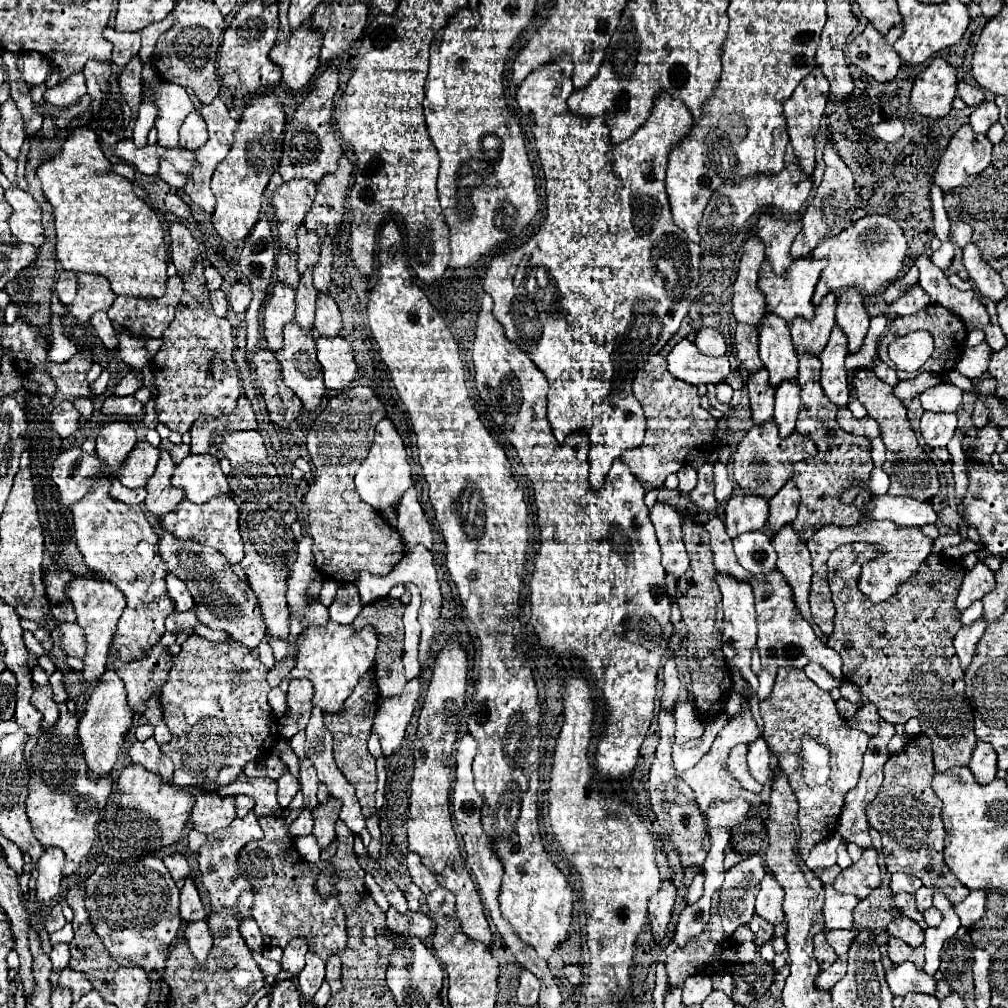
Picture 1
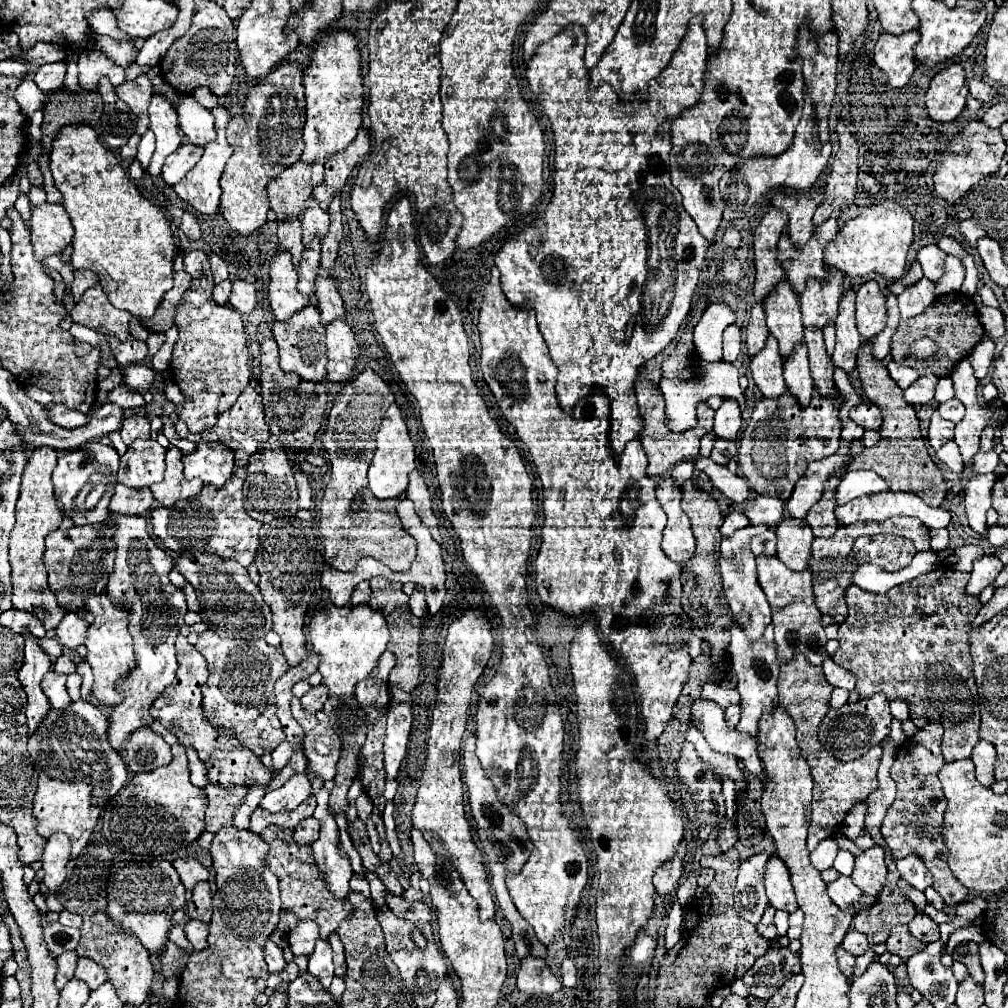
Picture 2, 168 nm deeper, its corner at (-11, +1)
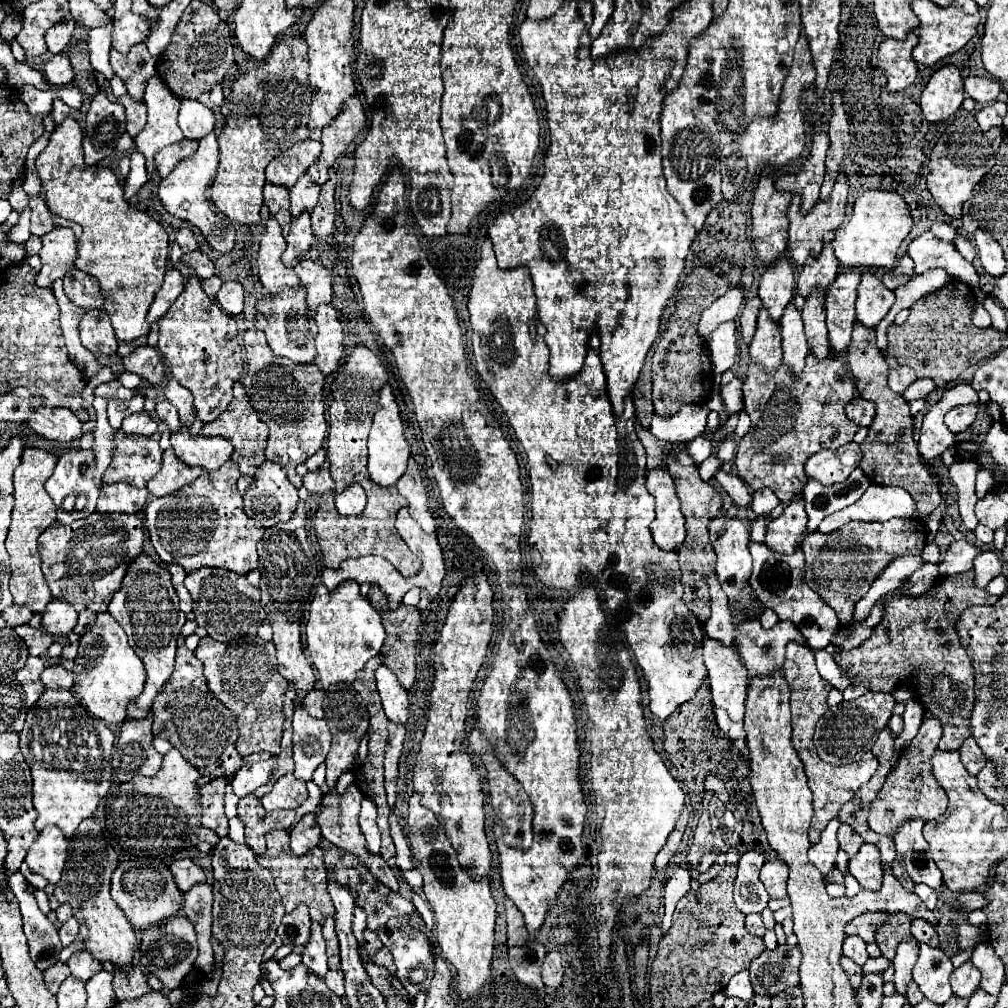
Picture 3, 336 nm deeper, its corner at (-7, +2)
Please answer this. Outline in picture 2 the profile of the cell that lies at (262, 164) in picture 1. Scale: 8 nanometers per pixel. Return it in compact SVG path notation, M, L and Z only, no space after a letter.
M283 62L275 72L259 80L247 92L243 112L233 116L233 120L227 126L227 140L233 146L233 156L229 158L225 172L221 176L221 190L223 190L221 214L227 220L227 224L239 234L251 234L253 230L257 230L267 222L269 180L273 180L273 176L279 176L279 172L295 164L303 152L301 130L305 124L305 96L303 96L303 70L299 66L301 66L299 62Z

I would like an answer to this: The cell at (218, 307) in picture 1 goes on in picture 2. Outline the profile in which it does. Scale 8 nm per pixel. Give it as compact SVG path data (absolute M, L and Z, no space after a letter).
M225 280L225 282L221 282L221 284L217 284L217 286L213 288L213 300L215 300L217 304L227 306L229 296L231 296L231 282L229 282L229 280Z

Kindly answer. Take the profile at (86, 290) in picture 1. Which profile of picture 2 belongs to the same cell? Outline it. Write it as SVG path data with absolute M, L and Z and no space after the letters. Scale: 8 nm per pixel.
M101 282L93 284L87 292L83 292L81 300L71 310L71 318L73 318L73 322L85 324L103 334L111 332L119 340L127 340L127 336L129 336L127 322L131 316L127 316L127 312L115 308L107 300L107 294L103 292Z

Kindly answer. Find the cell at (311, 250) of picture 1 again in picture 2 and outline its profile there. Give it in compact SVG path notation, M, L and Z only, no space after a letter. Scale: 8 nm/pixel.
M313 196L307 200L301 226L303 226L303 240L305 242L311 242L313 238L321 240L323 236L327 236L329 214L319 208L319 204L317 204L317 200Z

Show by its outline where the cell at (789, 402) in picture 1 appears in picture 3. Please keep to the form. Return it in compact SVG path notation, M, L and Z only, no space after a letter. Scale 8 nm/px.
M793 303L787 305L779 325L783 333L783 363L789 365L795 373L799 373L805 367L805 357L809 353L809 347L803 331L803 319Z

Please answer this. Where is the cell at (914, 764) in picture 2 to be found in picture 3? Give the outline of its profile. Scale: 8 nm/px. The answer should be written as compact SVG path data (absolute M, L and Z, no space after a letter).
M929 711L923 717L921 729L917 733L917 737L911 741L909 749L905 749L899 757L897 767L887 775L879 795L873 799L871 803L871 811L869 811L869 827L875 833L893 837L895 829L909 821L909 819L923 819L923 821L931 821L937 819L945 813L947 809L947 795L943 791L943 787L937 783L933 771L931 771L931 755L937 749L937 743L941 739L943 727L941 721L937 717L933 717Z

